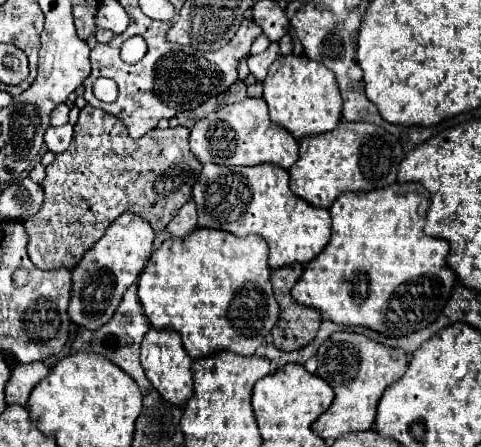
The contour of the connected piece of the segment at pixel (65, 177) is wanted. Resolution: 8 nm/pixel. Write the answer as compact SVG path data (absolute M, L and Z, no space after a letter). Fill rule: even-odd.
M85 106L75 124L75 136L67 152L57 154L57 160L47 166L47 176L41 182L45 192L43 208L25 220L25 228L31 236L29 240L29 258L41 270L57 270L61 266L73 268L85 256L87 250L103 236L107 226L125 212L133 212L147 220L155 232L167 228L175 212L191 198L191 188L201 174L203 164L195 160L189 150L189 130L183 126L159 130L153 128L143 138L133 140L127 136L123 122L117 116L111 116L99 108Z

